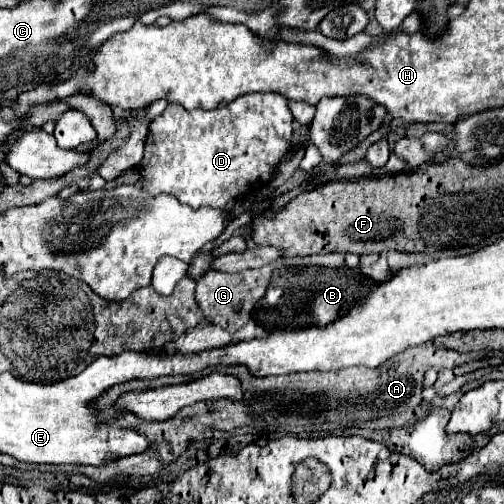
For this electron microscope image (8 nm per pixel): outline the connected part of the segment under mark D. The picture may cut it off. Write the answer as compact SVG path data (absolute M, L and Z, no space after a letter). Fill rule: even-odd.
M251 93L231 103L229 119L217 117L217 111L187 111L169 103L149 125L145 155L137 165L141 189L153 197L167 193L193 209L225 209L231 199L267 187L283 159L295 153L287 103L277 93Z

